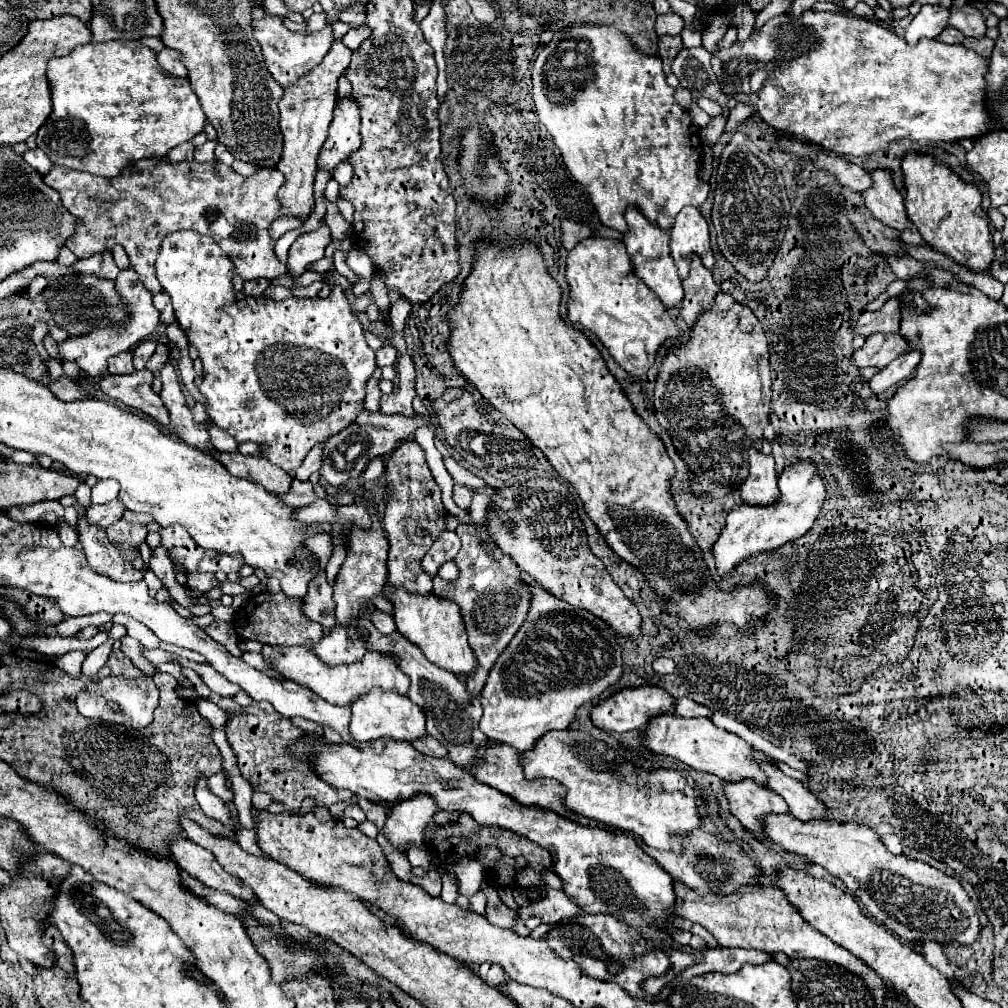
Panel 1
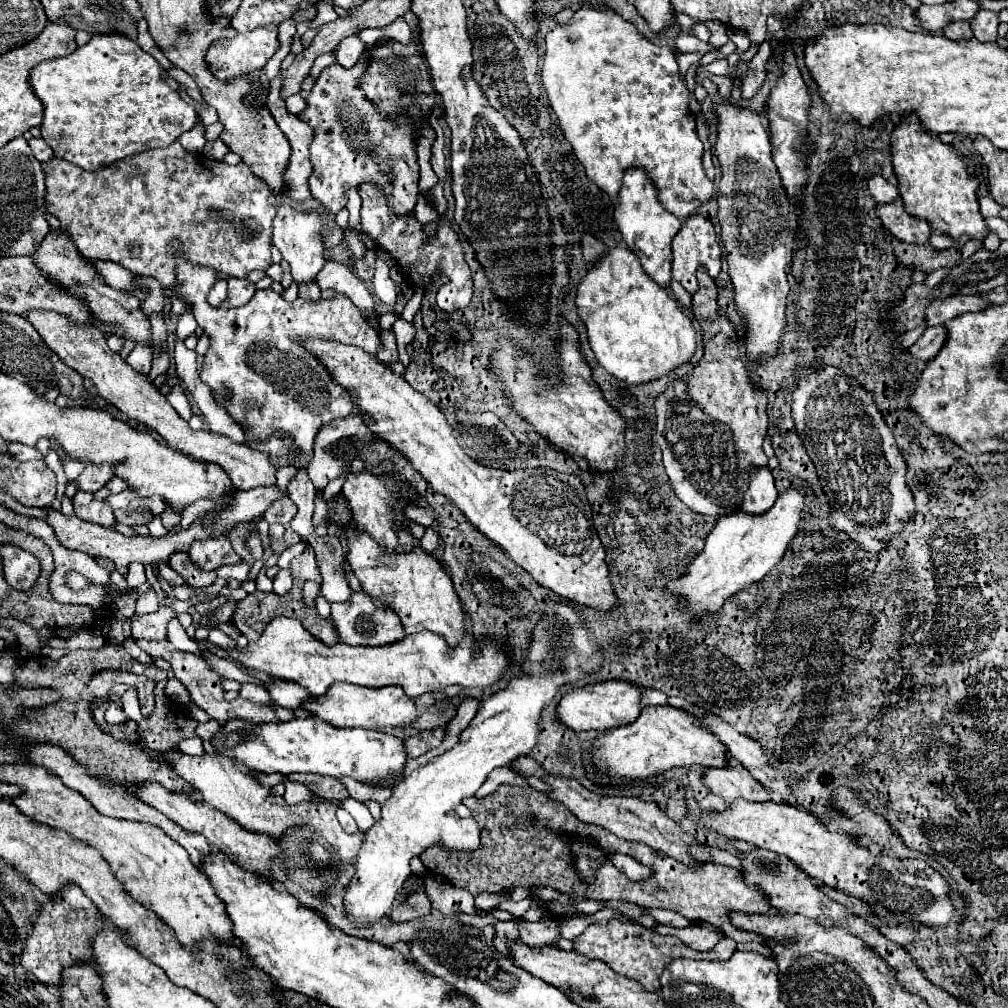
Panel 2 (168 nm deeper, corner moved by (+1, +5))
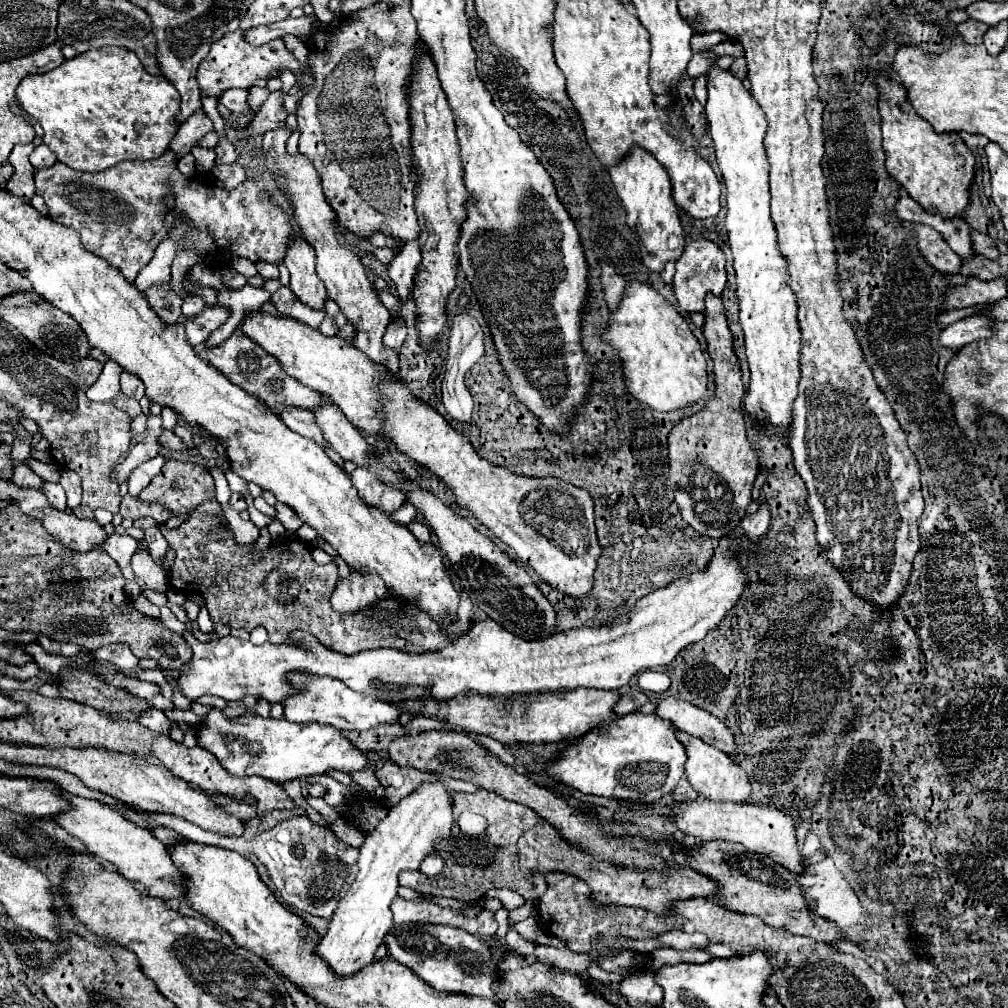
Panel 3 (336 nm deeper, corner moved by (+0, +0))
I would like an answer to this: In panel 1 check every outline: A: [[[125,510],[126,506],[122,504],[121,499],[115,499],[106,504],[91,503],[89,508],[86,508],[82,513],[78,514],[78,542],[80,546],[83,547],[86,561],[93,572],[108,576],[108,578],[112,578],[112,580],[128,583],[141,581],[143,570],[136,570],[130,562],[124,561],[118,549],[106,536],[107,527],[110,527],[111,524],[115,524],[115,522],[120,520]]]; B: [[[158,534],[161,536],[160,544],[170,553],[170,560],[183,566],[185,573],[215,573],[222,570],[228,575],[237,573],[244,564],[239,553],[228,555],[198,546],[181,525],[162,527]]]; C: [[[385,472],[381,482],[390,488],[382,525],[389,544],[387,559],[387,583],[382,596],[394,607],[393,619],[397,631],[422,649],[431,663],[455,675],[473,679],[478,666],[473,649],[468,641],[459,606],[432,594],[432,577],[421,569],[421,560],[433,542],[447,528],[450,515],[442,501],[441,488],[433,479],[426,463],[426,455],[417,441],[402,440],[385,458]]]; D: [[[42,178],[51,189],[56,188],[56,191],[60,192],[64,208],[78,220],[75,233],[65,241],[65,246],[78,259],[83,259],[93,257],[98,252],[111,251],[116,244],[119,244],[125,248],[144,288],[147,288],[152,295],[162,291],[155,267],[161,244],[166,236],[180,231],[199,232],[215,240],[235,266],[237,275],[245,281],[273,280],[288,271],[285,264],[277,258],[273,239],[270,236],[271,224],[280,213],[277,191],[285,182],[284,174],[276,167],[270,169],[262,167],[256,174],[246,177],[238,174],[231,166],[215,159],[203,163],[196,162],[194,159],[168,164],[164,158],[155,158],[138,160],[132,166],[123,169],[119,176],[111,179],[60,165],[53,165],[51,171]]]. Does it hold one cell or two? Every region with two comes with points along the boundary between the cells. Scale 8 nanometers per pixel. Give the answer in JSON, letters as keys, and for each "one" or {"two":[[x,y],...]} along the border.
{"A":{"two":[[85,510],[85,519],[89,523],[105,529]]},"B":"one","C":{"two":[[386,587],[388,586],[391,589],[402,587],[410,593],[417,594],[431,593]]},"D":"one"}

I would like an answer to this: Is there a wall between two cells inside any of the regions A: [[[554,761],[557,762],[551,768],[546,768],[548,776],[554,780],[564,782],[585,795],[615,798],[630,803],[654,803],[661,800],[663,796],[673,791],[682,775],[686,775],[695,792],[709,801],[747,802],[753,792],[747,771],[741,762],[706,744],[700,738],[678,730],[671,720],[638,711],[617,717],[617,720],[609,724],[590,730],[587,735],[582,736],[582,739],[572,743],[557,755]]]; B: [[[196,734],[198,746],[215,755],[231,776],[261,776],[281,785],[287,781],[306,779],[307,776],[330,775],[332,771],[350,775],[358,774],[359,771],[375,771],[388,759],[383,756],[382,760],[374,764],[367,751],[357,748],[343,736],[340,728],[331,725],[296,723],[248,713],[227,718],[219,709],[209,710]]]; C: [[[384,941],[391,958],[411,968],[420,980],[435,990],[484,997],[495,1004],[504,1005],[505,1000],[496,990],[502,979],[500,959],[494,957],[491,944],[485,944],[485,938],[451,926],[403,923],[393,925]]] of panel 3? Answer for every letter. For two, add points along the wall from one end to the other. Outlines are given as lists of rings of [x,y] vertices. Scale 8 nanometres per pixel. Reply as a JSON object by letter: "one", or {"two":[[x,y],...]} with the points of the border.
{"A":{"two":[[678,730],[675,733],[676,737],[684,746],[687,756],[684,762],[684,774]]},"B":"one","C":"one"}

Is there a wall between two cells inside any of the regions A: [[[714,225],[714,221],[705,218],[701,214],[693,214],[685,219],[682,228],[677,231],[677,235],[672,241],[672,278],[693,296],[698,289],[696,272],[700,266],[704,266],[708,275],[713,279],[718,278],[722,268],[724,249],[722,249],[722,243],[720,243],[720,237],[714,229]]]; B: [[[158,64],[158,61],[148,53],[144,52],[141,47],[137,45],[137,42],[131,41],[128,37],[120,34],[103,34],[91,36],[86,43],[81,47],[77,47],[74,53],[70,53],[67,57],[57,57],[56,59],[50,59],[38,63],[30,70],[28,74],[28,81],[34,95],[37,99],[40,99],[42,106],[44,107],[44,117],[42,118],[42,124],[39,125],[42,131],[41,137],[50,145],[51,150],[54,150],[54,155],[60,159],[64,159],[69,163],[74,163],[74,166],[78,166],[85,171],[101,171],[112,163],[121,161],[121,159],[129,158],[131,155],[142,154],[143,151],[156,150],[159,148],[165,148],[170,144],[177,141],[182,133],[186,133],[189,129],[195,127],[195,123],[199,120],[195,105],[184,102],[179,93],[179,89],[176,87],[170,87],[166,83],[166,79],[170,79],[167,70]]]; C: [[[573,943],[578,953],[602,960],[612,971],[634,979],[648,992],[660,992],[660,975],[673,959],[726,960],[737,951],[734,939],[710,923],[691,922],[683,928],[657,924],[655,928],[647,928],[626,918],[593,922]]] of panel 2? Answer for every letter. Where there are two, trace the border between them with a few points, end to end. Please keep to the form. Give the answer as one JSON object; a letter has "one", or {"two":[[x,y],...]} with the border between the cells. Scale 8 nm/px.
{"A":"one","B":"one","C":{"two":[[654,929],[662,934],[677,936],[692,949],[699,951],[709,950],[724,935]]}}

